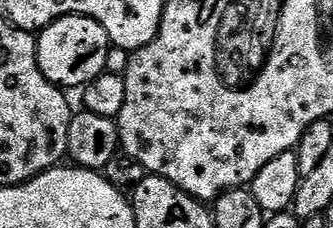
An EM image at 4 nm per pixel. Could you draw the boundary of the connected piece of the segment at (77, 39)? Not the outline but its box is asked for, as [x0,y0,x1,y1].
[37,16,111,90]

